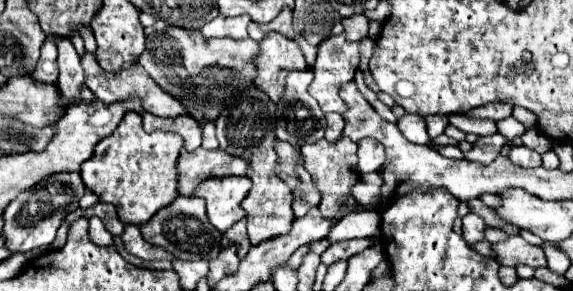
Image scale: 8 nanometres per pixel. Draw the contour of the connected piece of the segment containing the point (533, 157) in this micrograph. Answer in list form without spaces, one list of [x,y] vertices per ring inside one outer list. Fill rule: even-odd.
[[[512,147],[508,153],[508,159],[520,167],[540,167],[542,165],[542,157],[536,151],[526,149],[526,147]]]

